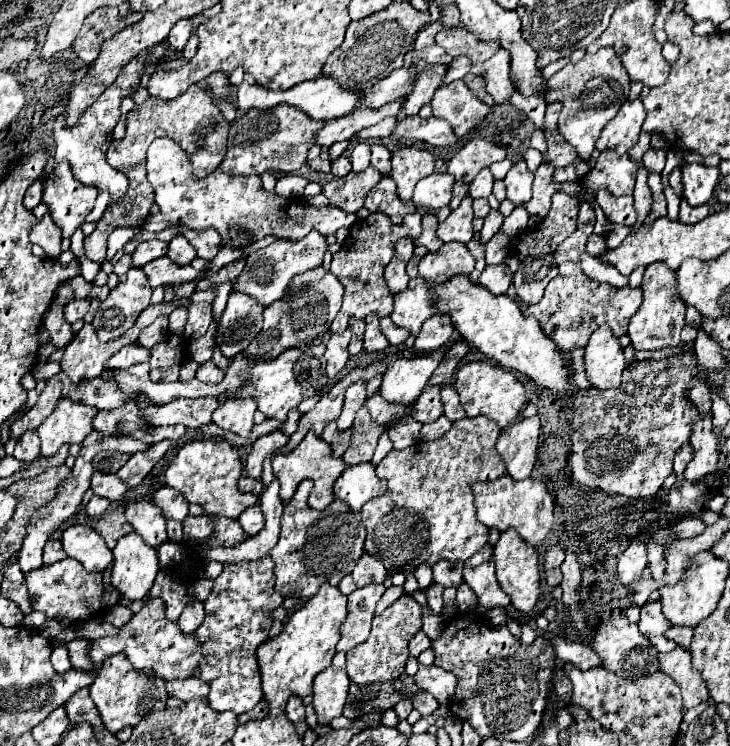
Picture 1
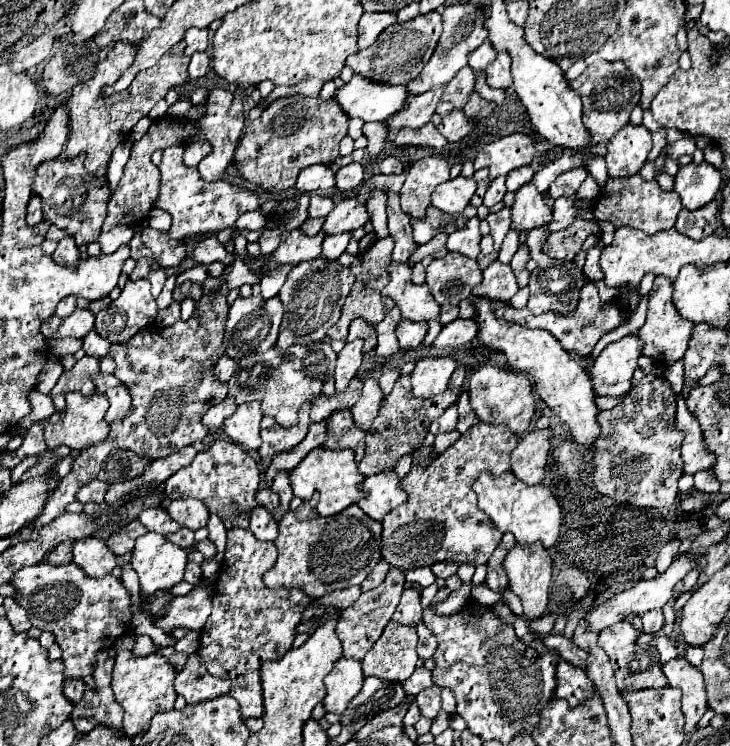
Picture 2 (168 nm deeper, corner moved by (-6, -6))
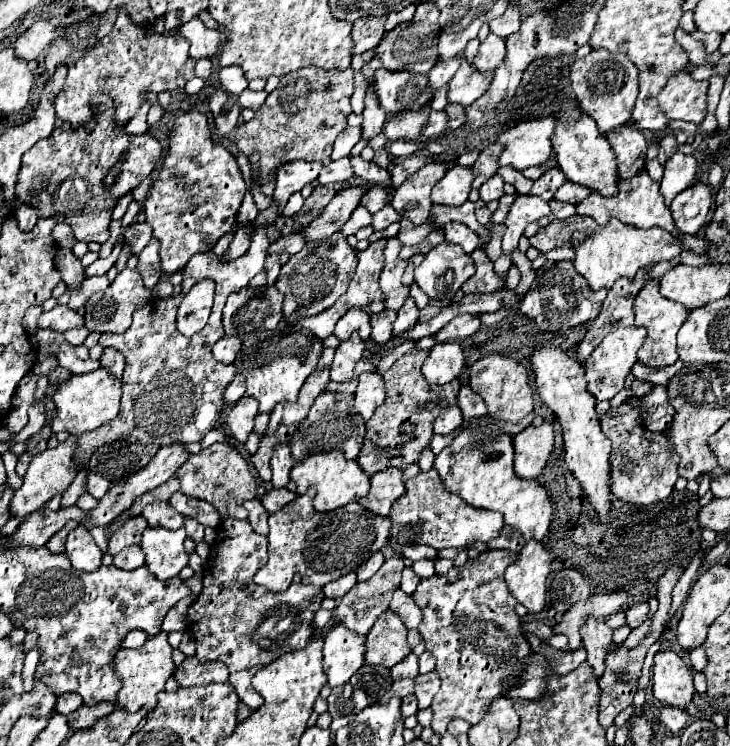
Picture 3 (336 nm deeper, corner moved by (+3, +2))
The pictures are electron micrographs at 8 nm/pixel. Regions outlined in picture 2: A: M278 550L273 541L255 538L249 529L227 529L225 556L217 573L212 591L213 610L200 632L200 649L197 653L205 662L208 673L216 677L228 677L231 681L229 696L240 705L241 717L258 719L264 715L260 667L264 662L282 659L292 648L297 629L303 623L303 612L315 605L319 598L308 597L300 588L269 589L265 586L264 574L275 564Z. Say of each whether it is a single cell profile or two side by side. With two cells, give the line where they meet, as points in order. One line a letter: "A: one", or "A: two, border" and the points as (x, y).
A: one

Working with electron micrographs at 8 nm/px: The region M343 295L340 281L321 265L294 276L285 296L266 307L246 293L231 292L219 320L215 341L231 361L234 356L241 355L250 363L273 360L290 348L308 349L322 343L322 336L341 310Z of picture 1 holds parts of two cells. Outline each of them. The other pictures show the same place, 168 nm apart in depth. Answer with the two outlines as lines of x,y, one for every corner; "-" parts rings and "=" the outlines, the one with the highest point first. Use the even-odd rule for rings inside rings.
321,265
294,276
285,296
265,307
260,333
239,355
250,363
266,362
290,348
308,349
309,346
321,344
322,336
330,329
332,320
341,310
343,295
344,287
340,281
=
231,292
222,313
215,341
224,356
232,361
260,333
265,306
246,293

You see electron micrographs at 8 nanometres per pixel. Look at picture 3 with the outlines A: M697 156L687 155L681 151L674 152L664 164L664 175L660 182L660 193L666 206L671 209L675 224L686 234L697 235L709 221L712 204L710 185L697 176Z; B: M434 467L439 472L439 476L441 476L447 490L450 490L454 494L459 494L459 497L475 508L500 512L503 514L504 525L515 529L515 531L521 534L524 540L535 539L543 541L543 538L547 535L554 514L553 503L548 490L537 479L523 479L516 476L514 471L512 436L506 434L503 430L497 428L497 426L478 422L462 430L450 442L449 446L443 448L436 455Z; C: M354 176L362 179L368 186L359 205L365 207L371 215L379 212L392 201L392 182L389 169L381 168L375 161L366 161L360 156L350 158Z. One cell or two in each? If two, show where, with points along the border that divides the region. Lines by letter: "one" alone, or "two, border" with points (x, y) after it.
A: two, border (700, 179), (681, 192), (669, 206)
B: one
C: two, border (368, 186), (382, 185), (386, 191), (387, 203)

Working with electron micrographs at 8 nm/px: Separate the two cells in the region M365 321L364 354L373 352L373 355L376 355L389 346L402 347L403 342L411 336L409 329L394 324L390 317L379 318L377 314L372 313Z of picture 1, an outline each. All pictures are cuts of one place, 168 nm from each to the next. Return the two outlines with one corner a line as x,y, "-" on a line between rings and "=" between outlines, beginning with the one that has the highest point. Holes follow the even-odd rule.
370,314
365,319
365,330
364,336
363,336
363,352
364,354
367,354
368,352
373,352
373,355
376,355
377,353
381,353
386,348
388,349
389,346
392,346
390,344
390,341
387,340
386,336
382,335
381,329
380,329
380,319
377,314
=
390,317
380,319
380,329
382,335
386,336
387,340
394,347
402,347
403,342
411,336
409,329
394,324

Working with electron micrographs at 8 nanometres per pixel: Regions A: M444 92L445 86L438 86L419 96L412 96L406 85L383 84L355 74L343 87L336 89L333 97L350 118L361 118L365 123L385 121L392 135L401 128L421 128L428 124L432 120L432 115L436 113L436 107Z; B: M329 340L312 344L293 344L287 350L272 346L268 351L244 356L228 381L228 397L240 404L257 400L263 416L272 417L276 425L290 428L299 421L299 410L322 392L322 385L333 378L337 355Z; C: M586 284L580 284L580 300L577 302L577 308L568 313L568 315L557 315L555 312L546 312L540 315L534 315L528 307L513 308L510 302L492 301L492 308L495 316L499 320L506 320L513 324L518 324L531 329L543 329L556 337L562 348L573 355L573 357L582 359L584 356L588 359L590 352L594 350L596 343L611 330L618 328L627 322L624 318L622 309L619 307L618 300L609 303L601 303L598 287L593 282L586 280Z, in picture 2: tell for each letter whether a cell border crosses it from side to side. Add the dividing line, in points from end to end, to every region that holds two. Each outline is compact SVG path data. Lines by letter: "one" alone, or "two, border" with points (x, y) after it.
A: two, border (411, 95), (406, 105), (385, 121)
B: one
C: one

